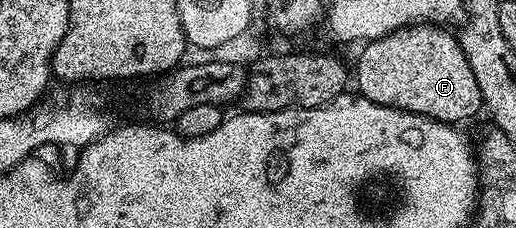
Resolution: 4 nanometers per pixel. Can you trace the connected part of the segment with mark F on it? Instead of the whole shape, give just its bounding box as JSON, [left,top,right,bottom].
[356,23,484,123]

